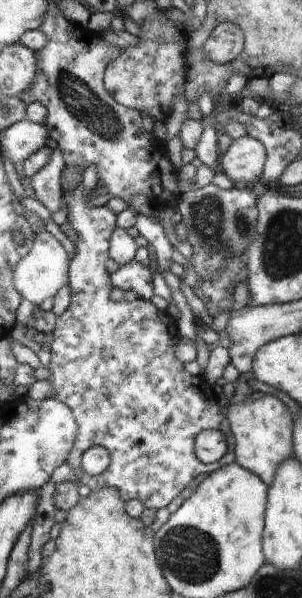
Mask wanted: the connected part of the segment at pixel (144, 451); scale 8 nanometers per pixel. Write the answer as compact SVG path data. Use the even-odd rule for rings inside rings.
M80 183L73 190L67 190L63 192L61 196L61 206L67 207L68 215L67 220L71 226L71 229L77 231L77 242L75 242L75 252L71 258L70 264L70 304L68 308L61 315L56 316L55 329L53 332L53 339L51 343L51 362L49 362L49 386L53 390L53 399L63 402L65 406L71 408L75 422L77 422L77 438L75 438L74 448L71 449L71 452L67 454L66 462L71 466L71 470L75 472L75 476L79 478L80 485L85 491L99 490L99 488L115 488L117 492L120 492L123 500L133 500L137 499L144 508L153 508L153 510L159 510L160 508L165 508L174 498L177 498L180 493L191 492L195 485L198 483L199 478L203 478L203 474L211 474L213 470L219 470L231 464L235 460L234 448L235 440L234 434L229 430L230 422L227 422L227 418L219 412L221 406L219 406L219 398L213 390L213 387L203 374L191 375L185 372L181 360L177 360L177 356L173 356L173 344L175 344L175 336L177 334L177 324L175 324L175 318L173 318L166 311L161 312L157 310L151 300L145 300L142 298L137 298L137 300L128 301L127 299L121 299L121 302L113 302L109 298L109 292L111 292L111 276L107 274L105 270L105 260L109 258L107 256L107 248L110 248L110 239L113 237L115 228L115 212L111 212L106 205L103 206L93 206L90 207L88 203L97 198L99 194L103 192L100 185L91 190L85 190L85 186ZM205 430L219 430L227 442L227 454L221 458L221 460L215 461L214 463L204 463L197 458L195 454L195 438L197 434ZM92 446L100 446L107 449L110 456L110 463L107 466L105 472L97 474L95 476L89 476L85 470L80 468L81 457L83 452L87 448Z

